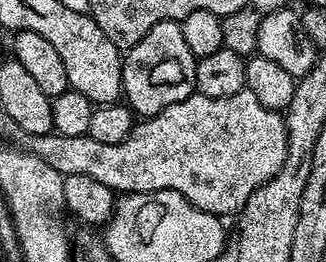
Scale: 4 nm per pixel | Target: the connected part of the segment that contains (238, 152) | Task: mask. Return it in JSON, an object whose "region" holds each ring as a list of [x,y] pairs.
{"region":[[[248,90],[232,93],[232,97],[204,97],[195,93],[184,101],[176,101],[176,105],[168,105],[168,109],[143,118],[120,145],[104,145],[91,135],[64,137],[51,133],[31,135],[28,139],[28,150],[48,161],[48,165],[63,177],[96,177],[96,181],[108,185],[115,193],[175,191],[201,211],[219,217],[227,217],[233,211],[234,214],[241,212],[254,190],[263,187],[278,172],[280,165],[284,165],[287,149],[288,133],[283,112],[260,105],[256,93]]]}

